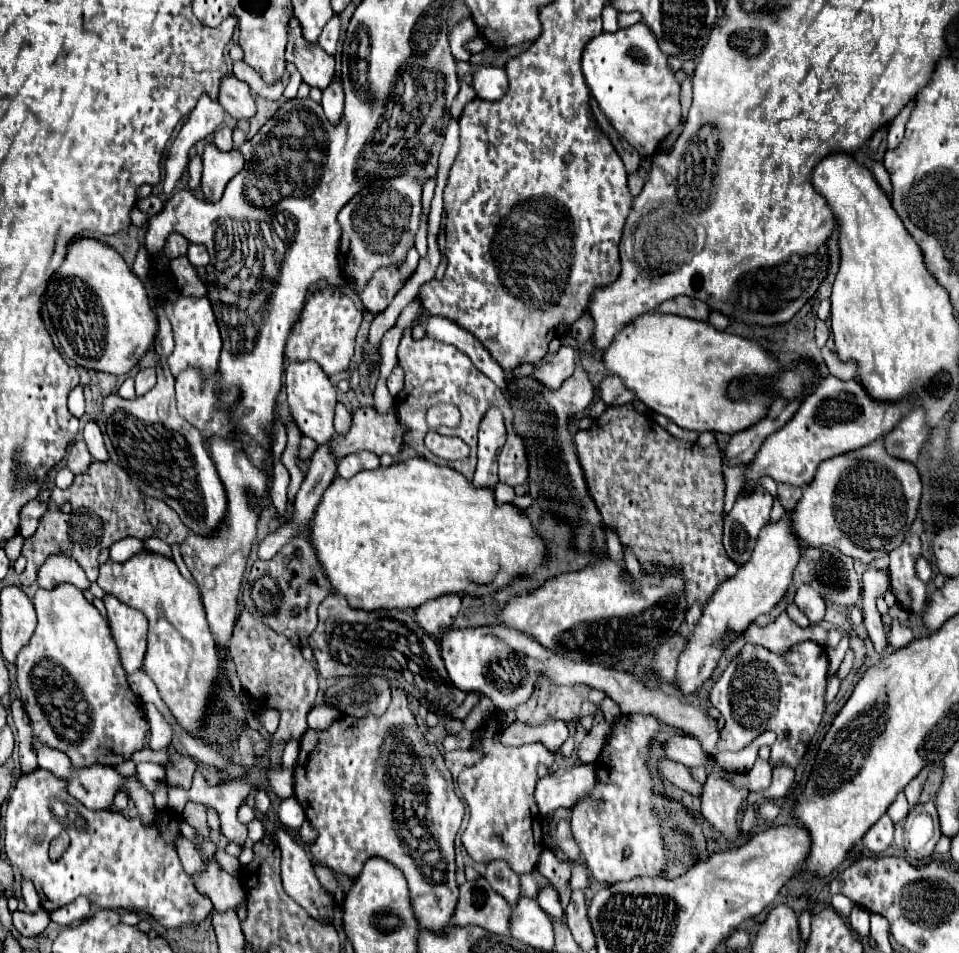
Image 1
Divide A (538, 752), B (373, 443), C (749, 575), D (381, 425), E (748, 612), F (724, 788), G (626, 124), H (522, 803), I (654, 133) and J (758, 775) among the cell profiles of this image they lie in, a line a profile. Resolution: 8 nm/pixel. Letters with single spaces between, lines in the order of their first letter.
A H
B D
C E
F
G I
J

